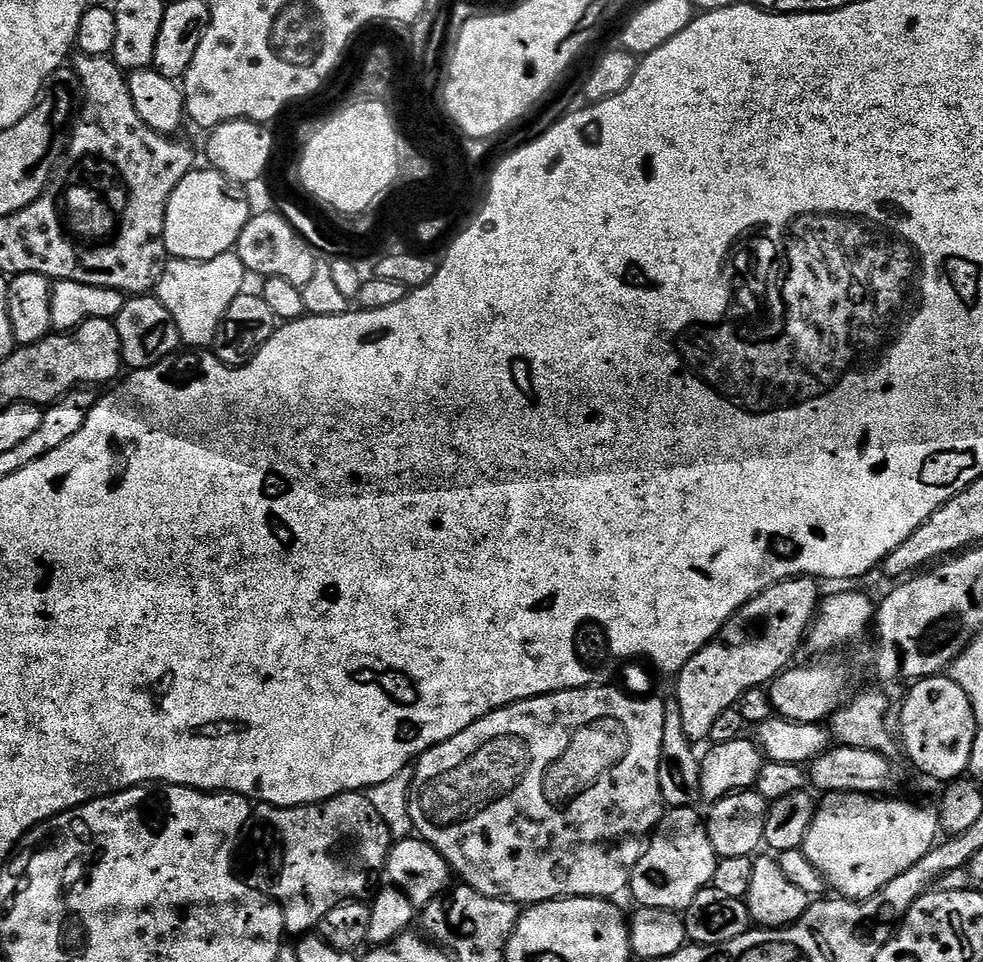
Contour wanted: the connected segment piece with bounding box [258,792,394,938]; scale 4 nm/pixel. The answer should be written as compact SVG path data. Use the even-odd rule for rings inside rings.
M344 792L333 800L321 800L319 804L305 804L299 808L274 808L264 806L259 809L261 821L271 820L283 829L288 842L288 861L284 870L283 883L280 884L280 897L284 905L284 931L289 937L299 938L311 933L334 906L344 900L358 900L368 887L373 887L372 879L385 871L388 863L388 850L394 838L386 830L386 822L378 818L378 810L370 806L367 795L359 792Z

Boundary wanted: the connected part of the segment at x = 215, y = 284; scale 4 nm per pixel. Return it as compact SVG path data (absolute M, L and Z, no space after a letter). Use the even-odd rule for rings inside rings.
M235 250L209 260L169 259L154 294L162 306L170 310L170 318L174 318L174 326L178 326L181 345L192 350L208 350L216 340L222 317L230 310L230 302L245 291L244 279L246 273Z

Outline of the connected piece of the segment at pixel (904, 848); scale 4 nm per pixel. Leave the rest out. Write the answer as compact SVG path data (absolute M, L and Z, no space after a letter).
M837 792L835 794L828 794L823 797L817 803L816 806L816 813L814 814L814 822L810 822L810 830L806 834L806 838L804 839L804 846L803 846L803 852L806 854L806 858L809 860L810 863L816 867L816 871L820 873L821 876L824 877L824 883L827 885L829 889L832 888L834 891L833 893L839 894L843 899L845 900L865 900L866 898L870 898L874 894L878 894L878 890L882 890L882 886L886 886L890 882L894 882L894 878L898 878L898 874L902 874L906 870L910 870L910 866L914 866L914 862L918 862L928 851L931 850L931 848L936 847L938 843L938 837L941 835L941 830L940 830L940 817L938 815L937 809L935 807L932 808L923 808L922 805L920 804L911 804L910 801L908 800L888 800L892 798L885 798L883 795L879 796L863 796L862 794L858 794L857 792Z

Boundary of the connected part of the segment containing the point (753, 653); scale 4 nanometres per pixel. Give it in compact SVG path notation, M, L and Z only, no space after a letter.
M797 576L795 580L779 580L765 592L760 592L750 602L740 607L722 626L722 630L707 646L698 650L690 662L675 677L674 693L682 712L682 729L686 738L691 742L708 740L710 729L715 720L726 710L736 707L736 703L751 688L764 688L772 683L785 668L793 663L796 651L802 648L812 626L812 619L816 617L816 609L822 599L821 585L815 579Z

